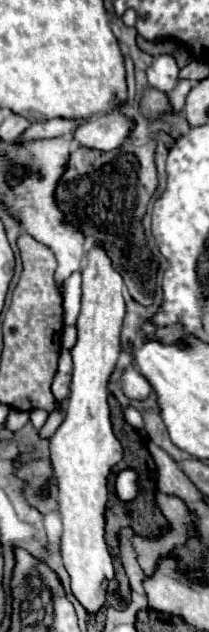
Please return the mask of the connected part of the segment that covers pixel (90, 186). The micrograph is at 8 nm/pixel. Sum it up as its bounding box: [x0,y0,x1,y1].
[56,141,158,307]

